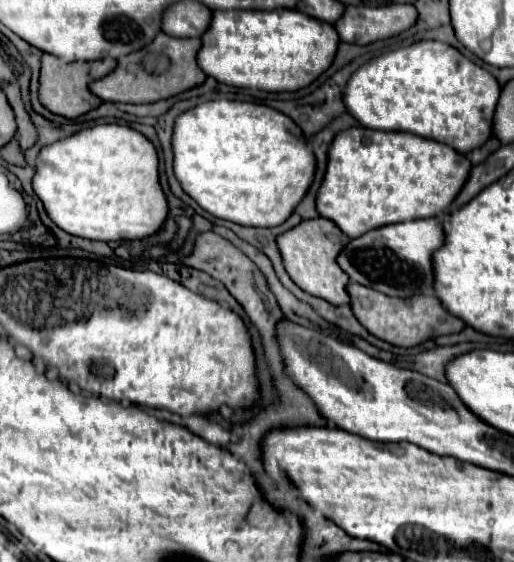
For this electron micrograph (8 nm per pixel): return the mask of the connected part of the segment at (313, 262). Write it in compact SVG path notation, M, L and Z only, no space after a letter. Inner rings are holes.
M324 218L304 220L292 230L280 234L280 238L276 238L276 246L280 246L280 256L292 282L300 286L304 292L318 296L336 306L350 302L348 292L344 298L344 284L348 284L348 274L344 274L344 270L340 270L340 266L336 264L336 256L344 244L346 236L340 230L336 230L334 222L328 222Z

